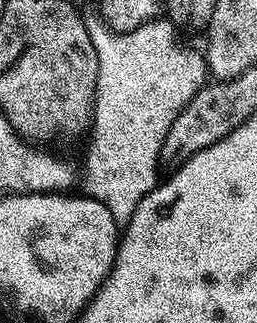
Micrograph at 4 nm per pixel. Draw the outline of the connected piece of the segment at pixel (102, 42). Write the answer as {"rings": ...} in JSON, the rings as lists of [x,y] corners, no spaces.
{"rings":[[[156,16],[152,22],[141,24],[141,28],[133,28],[133,32],[124,34],[114,34],[102,24],[91,24],[87,28],[93,40],[93,48],[97,48],[97,88],[95,113],[89,131],[91,143],[87,146],[83,174],[81,170],[82,193],[105,204],[105,208],[113,212],[115,225],[120,228],[131,221],[133,212],[137,212],[137,204],[141,204],[141,200],[145,200],[145,196],[160,181],[161,144],[165,144],[165,136],[169,133],[173,120],[177,120],[185,104],[193,100],[193,96],[209,78],[206,57],[200,51],[198,54],[195,50],[179,46],[175,39],[174,25],[176,26],[174,21]]]}

